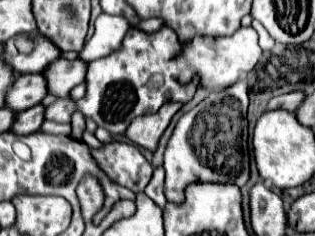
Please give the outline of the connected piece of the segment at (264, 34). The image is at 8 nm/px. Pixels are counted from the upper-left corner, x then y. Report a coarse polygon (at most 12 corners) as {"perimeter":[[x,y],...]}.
{"perimeter":[[253,20],[253,28],[259,34],[259,44],[263,50],[273,48],[273,38],[261,26],[261,22]]}

